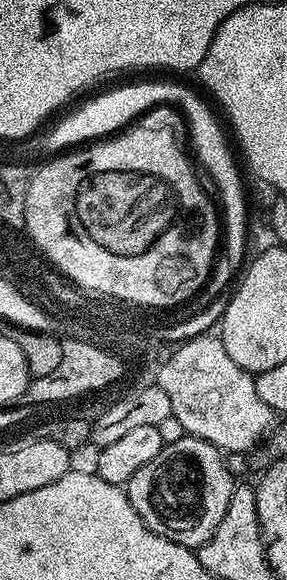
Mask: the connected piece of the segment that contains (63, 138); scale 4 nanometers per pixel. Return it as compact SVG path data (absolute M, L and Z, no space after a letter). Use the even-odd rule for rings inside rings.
M136 83L133 87L116 87L113 91L104 91L101 95L94 96L89 103L82 104L77 111L70 112L53 131L46 132L40 147L44 151L52 151L48 153L60 153L65 149L75 148L77 145L84 145L89 141L111 136L144 114L146 110L144 99L156 99L152 101L163 101L165 104L175 105L186 120L190 147L198 163L198 158L200 158L199 166L201 168L204 166L212 174L213 181L220 186L221 200L219 199L219 202L222 204L223 218L225 220L240 219L244 215L244 187L240 184L237 156L234 155L228 159L228 154L233 151L224 151L224 142L229 139L229 136L220 139L221 131L216 131L218 123L212 123L217 112L213 111L211 115L208 115L212 107L200 107L200 103L196 103L196 94L197 92L193 88L179 87L176 83ZM222 202L224 202L224 207Z

